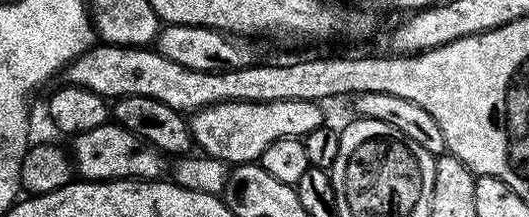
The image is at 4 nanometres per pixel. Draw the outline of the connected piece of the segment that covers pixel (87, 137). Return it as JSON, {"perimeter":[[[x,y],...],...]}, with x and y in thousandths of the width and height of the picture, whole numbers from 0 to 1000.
{"perimeter":[[[206,553],[193,567],[185,590],[170,590],[170,608],[155,608],[153,618],[142,622],[134,641],[136,673],[132,668],[132,724],[140,751],[140,783],[153,825],[170,834],[170,839],[233,839],[236,829],[263,829],[267,839],[291,839],[302,825],[308,825],[314,802],[314,774],[310,793],[310,747],[314,747],[312,714],[304,710],[301,682],[291,664],[284,664],[276,645],[268,645],[261,627],[253,627],[253,608],[246,608],[238,590],[219,576],[217,558]]]}

